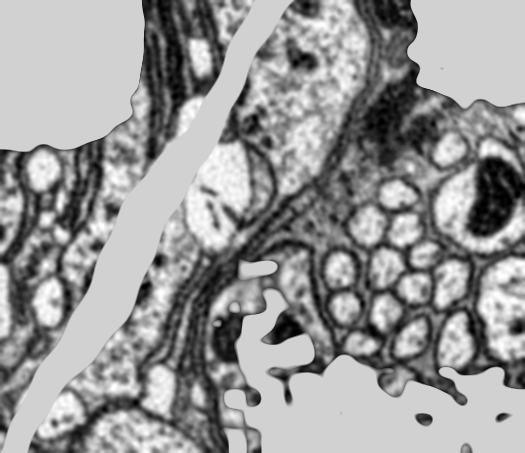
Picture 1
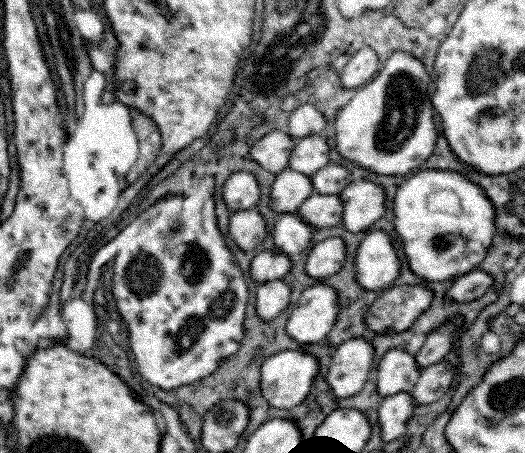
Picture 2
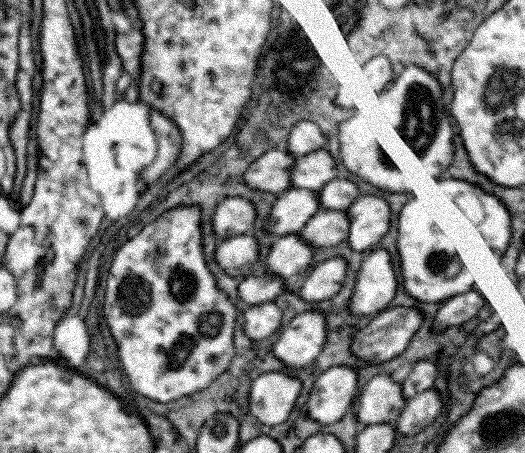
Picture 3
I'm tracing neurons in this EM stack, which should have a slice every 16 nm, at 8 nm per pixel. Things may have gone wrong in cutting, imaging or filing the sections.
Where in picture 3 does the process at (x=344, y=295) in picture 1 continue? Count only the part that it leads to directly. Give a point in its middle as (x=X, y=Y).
(x=236, y=255)

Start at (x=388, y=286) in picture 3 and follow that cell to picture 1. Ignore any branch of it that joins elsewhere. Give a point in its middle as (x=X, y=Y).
(x=456, y=347)

